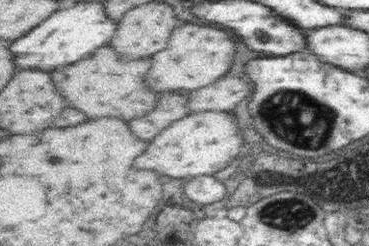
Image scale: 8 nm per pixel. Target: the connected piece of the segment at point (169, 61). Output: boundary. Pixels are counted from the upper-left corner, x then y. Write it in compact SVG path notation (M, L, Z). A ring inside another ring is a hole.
M195 24L178 26L171 32L167 48L151 56L151 68L145 76L145 86L149 86L149 90L157 94L180 91L190 93L199 90L229 74L233 54L235 44L231 34L225 34L209 26L195 26Z

